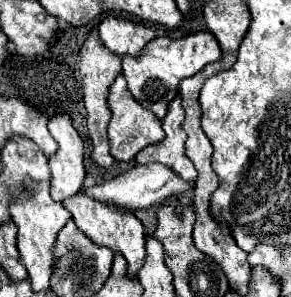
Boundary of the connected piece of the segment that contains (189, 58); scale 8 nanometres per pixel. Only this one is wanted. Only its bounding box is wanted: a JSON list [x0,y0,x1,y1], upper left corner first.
[122,31,222,119]

